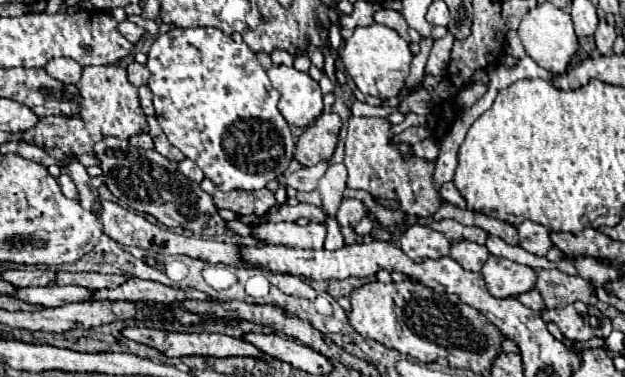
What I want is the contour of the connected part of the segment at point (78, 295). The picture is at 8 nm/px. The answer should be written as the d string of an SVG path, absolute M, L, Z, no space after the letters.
M44 286L44 288L18 288L16 298L30 302L30 304L40 304L40 306L64 306L70 302L88 302L92 298L94 290L82 288L82 286Z

